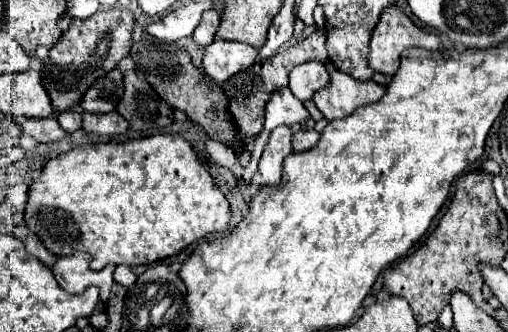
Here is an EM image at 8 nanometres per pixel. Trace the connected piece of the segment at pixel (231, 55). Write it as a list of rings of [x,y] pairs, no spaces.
[[[215,38],[215,42],[205,48],[203,70],[215,82],[225,82],[239,70],[247,70],[255,62],[255,58],[257,50],[253,46]]]

